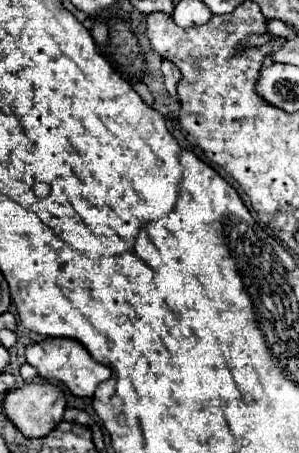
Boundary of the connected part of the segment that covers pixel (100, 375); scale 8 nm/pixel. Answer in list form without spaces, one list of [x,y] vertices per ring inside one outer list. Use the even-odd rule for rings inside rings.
[[[46,338],[38,344],[32,344],[26,348],[26,362],[30,366],[34,366],[40,374],[40,378],[48,380],[48,382],[58,382],[62,386],[66,386],[66,390],[78,398],[90,398],[94,396],[94,390],[100,382],[110,378],[110,370],[108,366],[96,362],[88,350],[84,350],[84,346],[76,340],[70,338]]]

